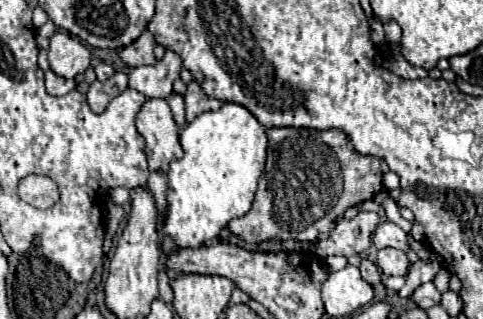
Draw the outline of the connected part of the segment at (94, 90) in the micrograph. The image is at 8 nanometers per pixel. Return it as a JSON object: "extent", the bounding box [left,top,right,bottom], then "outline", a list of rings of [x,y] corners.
{"extent":[87,71,129,113],"outline":[[[119,71],[107,81],[91,83],[91,87],[87,91],[87,101],[89,101],[91,111],[93,113],[103,113],[105,107],[109,105],[109,101],[127,89],[127,81],[129,81],[127,73]]]}

